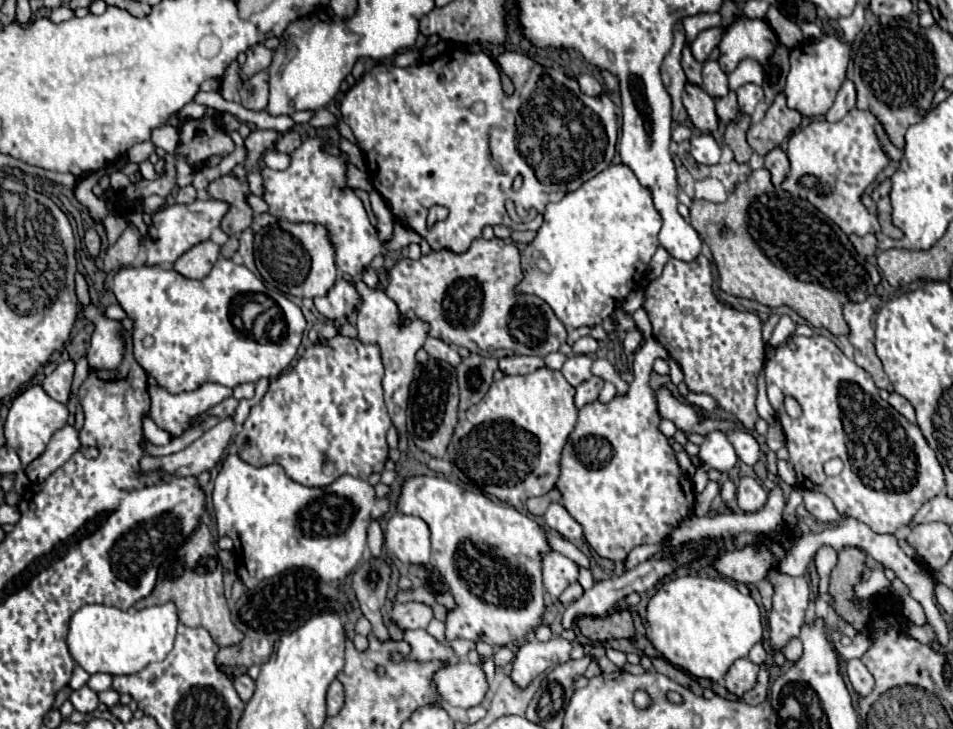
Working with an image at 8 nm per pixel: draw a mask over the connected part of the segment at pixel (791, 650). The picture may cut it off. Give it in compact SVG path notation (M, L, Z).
M793 638L781 652L785 654L785 658L787 658L789 662L797 662L797 660L799 660L799 654L803 652L803 646L801 646L799 638Z

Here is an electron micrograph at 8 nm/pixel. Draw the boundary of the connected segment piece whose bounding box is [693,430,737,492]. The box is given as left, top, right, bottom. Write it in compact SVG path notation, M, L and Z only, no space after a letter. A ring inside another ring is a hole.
M717 430L707 434L703 444L699 446L699 460L701 466L697 468L695 476L693 476L693 488L695 492L703 492L703 480L707 480L707 472L709 470L719 470L723 472L723 462L737 462L737 454L731 446L731 442L727 442L727 438L723 438L723 434L719 434Z

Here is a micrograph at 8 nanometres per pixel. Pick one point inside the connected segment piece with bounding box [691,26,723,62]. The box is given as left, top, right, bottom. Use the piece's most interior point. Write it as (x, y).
(707, 40)

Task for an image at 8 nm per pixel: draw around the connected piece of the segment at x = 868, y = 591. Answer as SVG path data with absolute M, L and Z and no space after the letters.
M867 567L863 576L861 582L854 588L855 597L859 599L866 599L882 589L890 588L891 586L882 569L871 569Z

